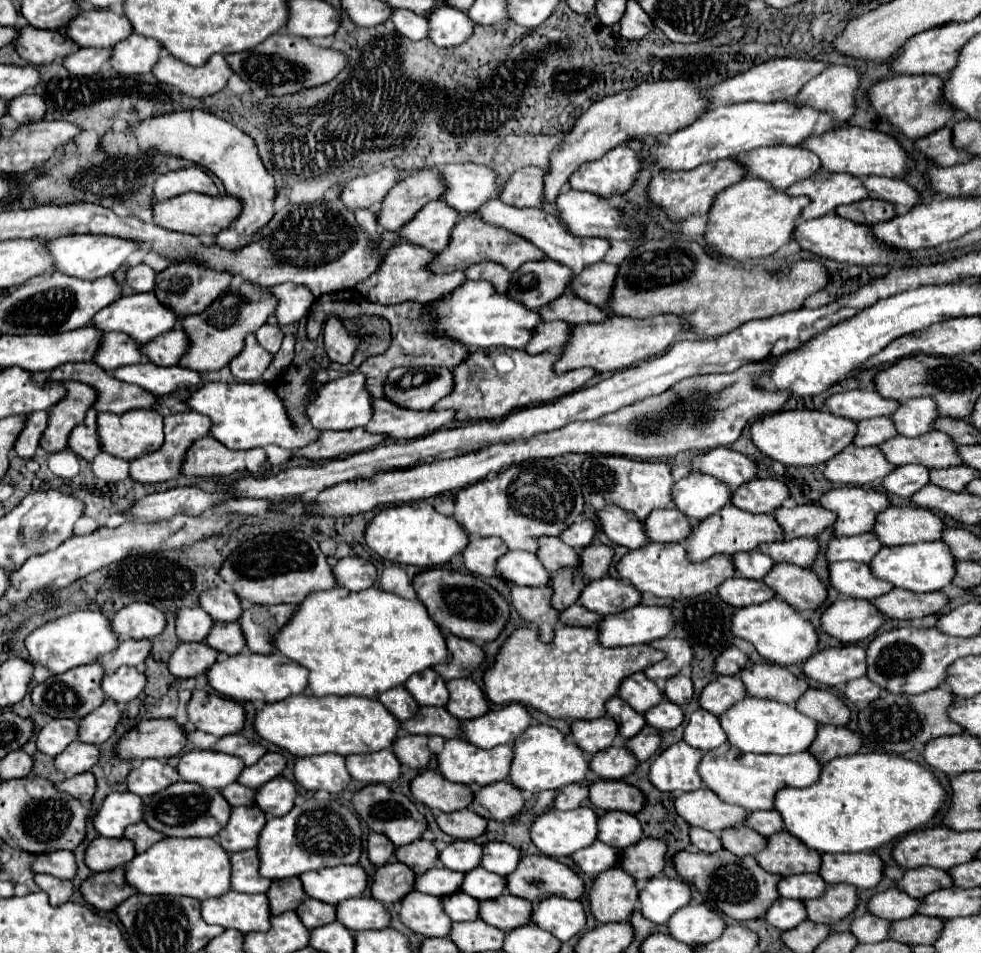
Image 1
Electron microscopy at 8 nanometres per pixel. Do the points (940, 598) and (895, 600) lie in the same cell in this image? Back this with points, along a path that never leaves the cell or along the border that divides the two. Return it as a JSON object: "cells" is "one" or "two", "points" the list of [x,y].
{"cells":"one","points":[[895,604]]}

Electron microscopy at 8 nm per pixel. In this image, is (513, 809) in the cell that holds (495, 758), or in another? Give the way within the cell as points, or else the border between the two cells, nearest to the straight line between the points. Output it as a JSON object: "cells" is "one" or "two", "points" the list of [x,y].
{"cells":"two","points":[[476,789],[507,780]]}

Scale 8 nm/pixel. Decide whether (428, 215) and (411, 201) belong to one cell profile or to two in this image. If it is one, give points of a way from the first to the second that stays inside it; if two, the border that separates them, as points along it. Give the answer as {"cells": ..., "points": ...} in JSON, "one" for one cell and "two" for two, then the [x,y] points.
{"cells":"two","points":[[395,232],[395,230],[401,229],[410,221],[411,216],[418,213],[426,203],[439,200]]}

